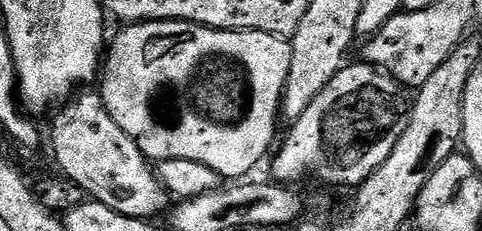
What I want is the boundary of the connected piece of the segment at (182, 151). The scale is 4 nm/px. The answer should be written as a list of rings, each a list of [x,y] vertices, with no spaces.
[[[138,21],[136,23],[129,23],[124,26],[125,29],[117,38],[112,38],[111,44],[107,49],[107,56],[103,61],[103,76],[100,78],[101,86],[99,86],[99,92],[101,95],[102,103],[107,107],[107,111],[111,115],[111,119],[115,119],[115,123],[119,123],[119,127],[123,127],[123,131],[127,131],[127,135],[138,145],[141,152],[145,154],[146,158],[150,162],[156,163],[159,161],[166,161],[167,159],[192,159],[195,163],[203,163],[207,167],[211,167],[222,179],[241,179],[244,173],[249,173],[261,160],[266,157],[270,152],[269,147],[273,143],[273,136],[277,133],[277,113],[282,112],[283,109],[283,98],[285,96],[285,84],[287,83],[287,75],[291,71],[291,51],[293,50],[292,44],[286,38],[276,37],[270,33],[260,33],[259,31],[235,31],[234,29],[208,29],[202,25],[193,25],[189,21]]]

